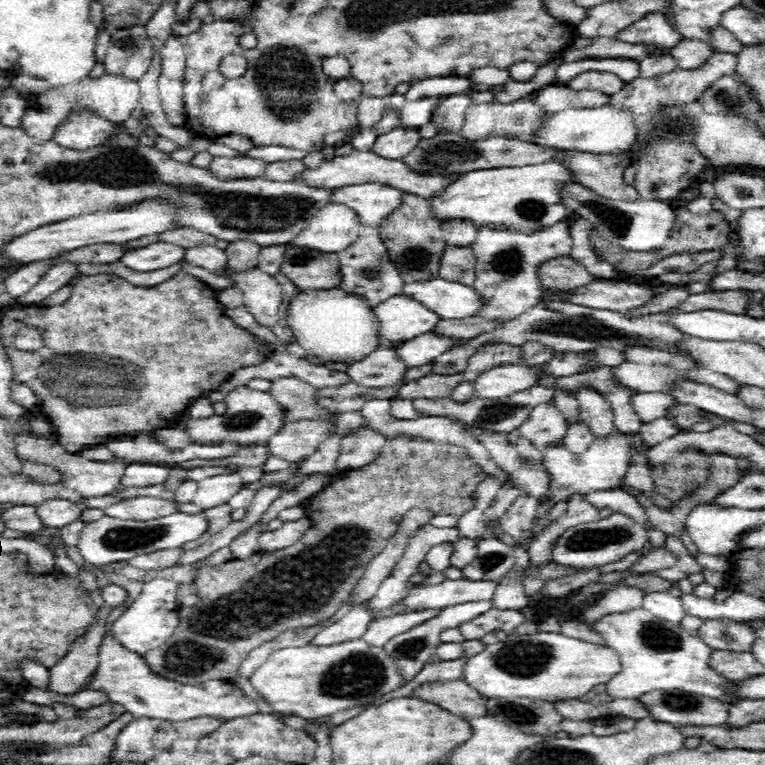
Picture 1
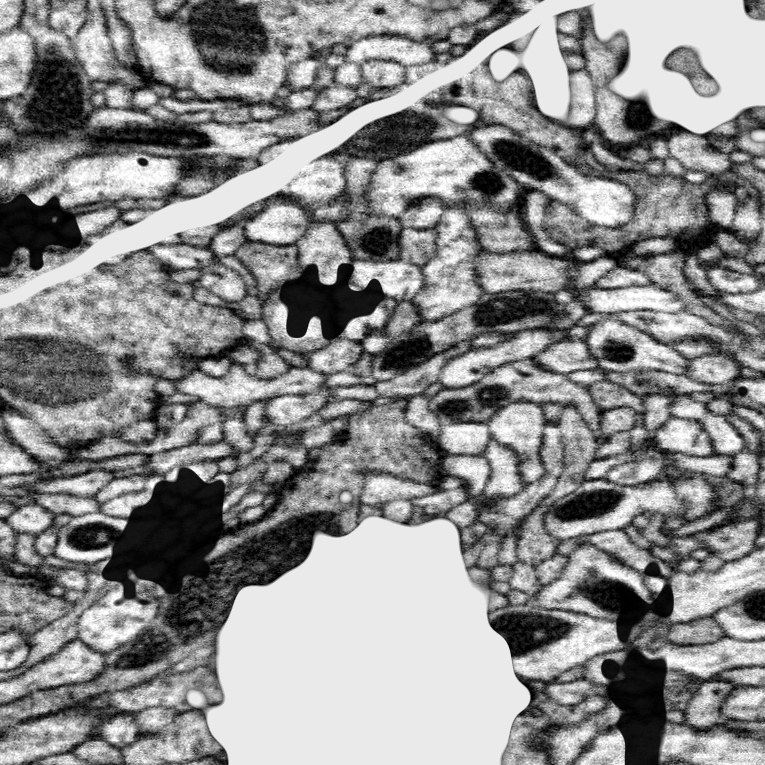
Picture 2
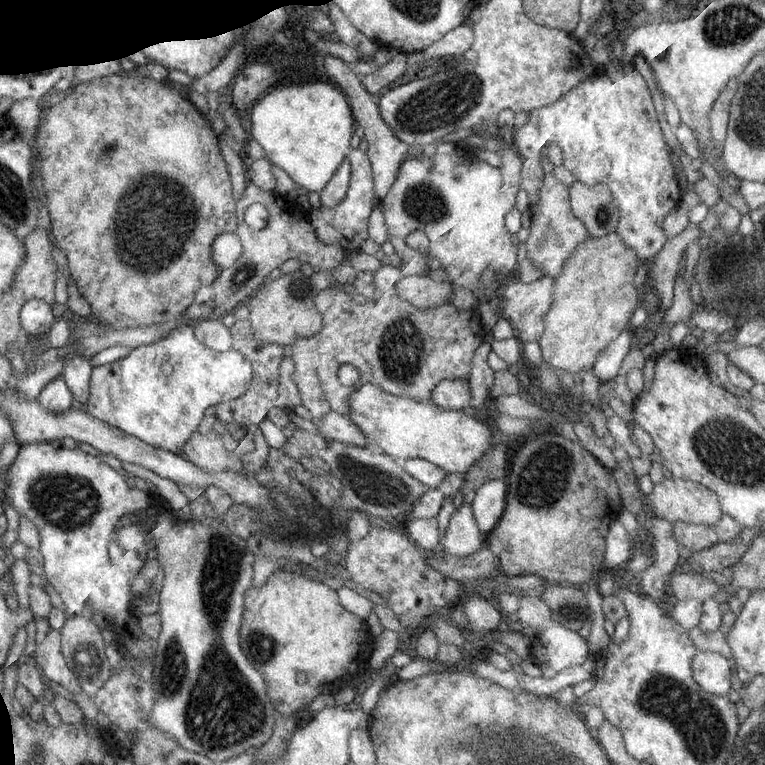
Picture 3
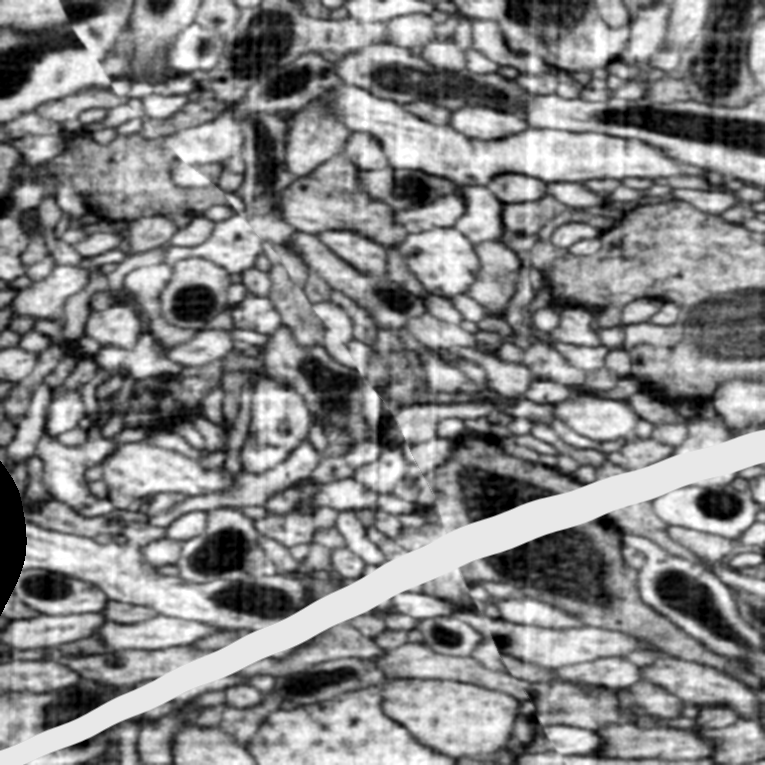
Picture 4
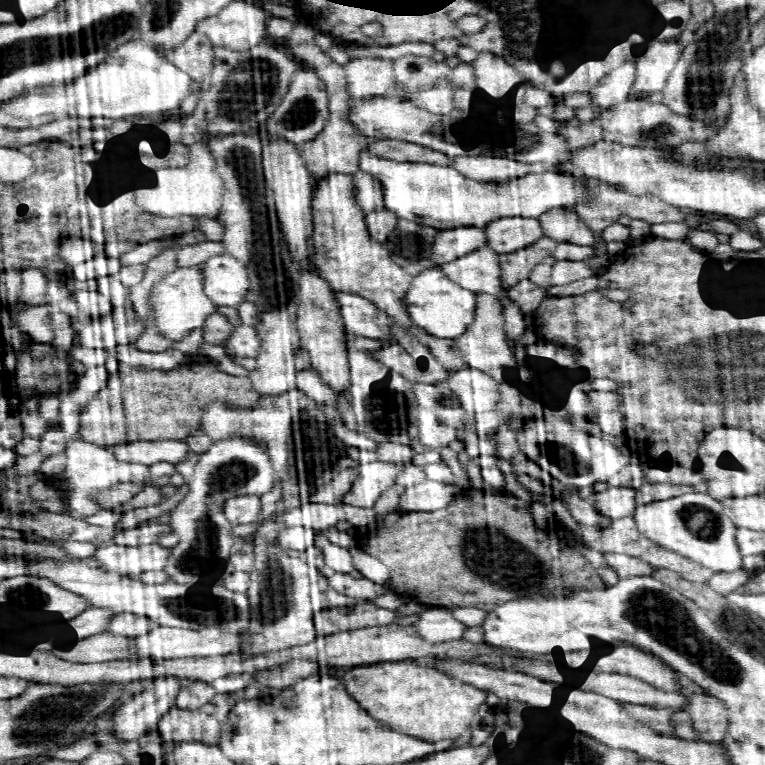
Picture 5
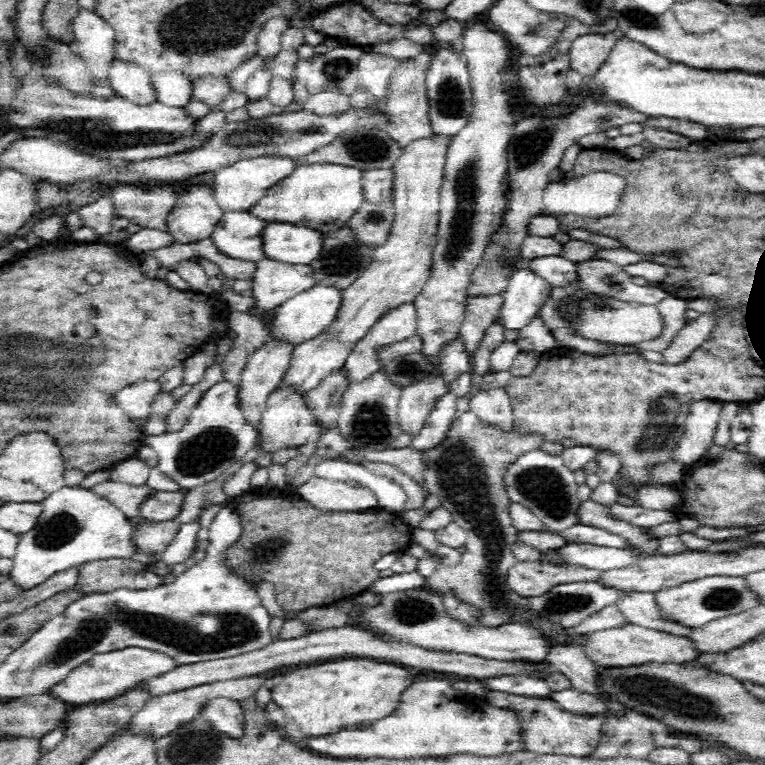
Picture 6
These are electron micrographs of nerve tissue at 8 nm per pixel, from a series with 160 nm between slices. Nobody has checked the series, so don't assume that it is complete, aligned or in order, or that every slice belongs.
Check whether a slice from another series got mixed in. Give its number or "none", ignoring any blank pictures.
3

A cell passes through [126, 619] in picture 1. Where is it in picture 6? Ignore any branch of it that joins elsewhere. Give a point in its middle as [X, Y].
[209, 614]

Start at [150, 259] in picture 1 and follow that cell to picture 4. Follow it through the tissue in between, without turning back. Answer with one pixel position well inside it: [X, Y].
[714, 202]

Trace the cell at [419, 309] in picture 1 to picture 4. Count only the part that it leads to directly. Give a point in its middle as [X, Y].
[446, 261]

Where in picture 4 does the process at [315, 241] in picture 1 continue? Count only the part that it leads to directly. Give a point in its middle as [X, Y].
[509, 189]

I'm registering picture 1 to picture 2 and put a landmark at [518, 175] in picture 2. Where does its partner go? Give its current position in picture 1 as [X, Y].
[557, 202]

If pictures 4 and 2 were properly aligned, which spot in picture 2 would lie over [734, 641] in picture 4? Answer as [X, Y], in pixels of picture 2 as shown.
[64, 673]

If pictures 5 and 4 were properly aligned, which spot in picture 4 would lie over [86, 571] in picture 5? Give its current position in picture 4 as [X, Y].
[120, 562]

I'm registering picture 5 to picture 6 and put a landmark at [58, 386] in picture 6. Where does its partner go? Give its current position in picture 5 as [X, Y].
[706, 386]

